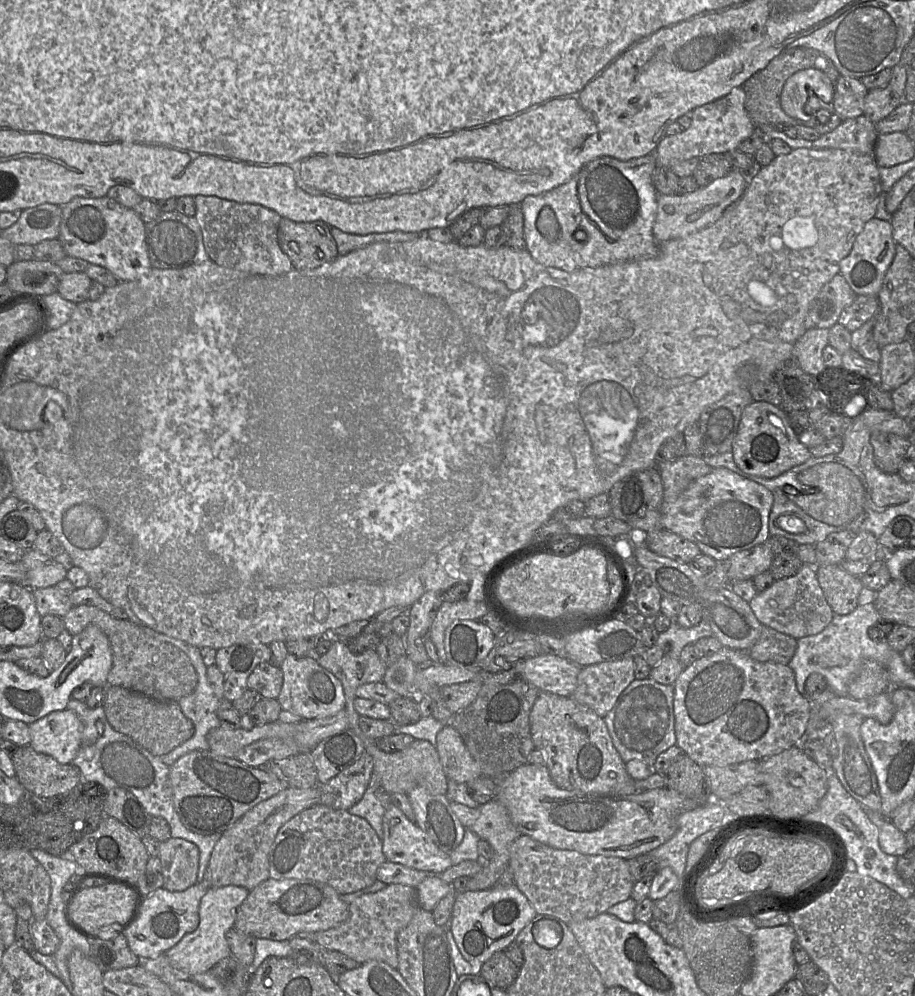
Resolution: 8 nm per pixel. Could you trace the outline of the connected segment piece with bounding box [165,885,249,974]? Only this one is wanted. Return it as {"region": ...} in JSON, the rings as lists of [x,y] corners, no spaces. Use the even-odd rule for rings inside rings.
{"region":[[[234,885],[210,887],[200,901],[197,929],[186,934],[174,947],[165,952],[171,966],[188,974],[200,974],[210,971],[219,961],[231,956],[226,934],[234,928],[237,909],[248,894],[246,888]]]}

